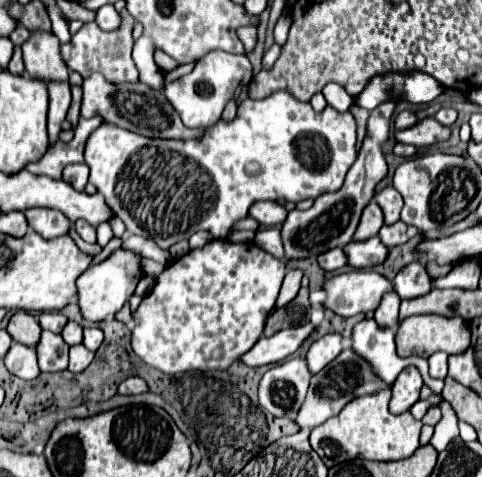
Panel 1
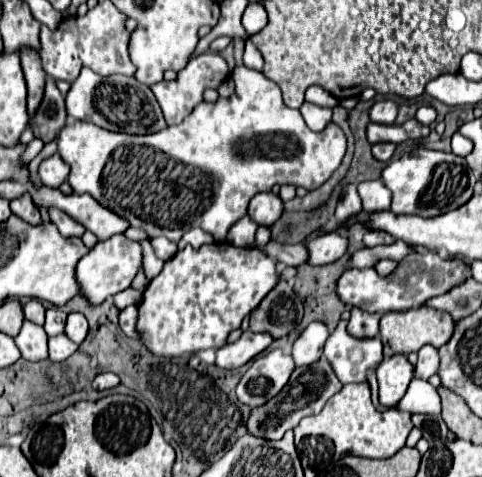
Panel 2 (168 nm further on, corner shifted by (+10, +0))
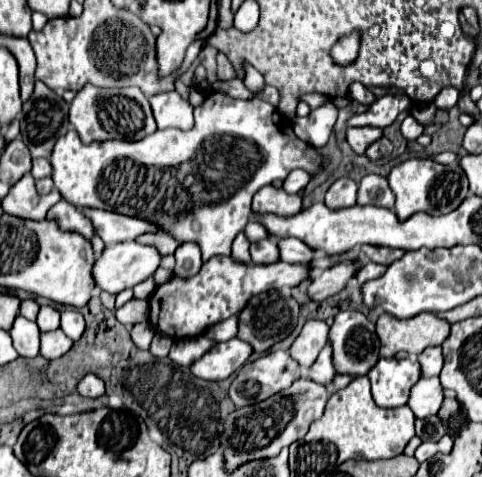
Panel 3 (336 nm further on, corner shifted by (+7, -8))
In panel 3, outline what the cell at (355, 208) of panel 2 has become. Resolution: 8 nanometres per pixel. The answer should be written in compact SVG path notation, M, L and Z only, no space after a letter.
M337 179L325 193L325 205L329 209L345 209L355 205L357 195L357 183L353 179Z

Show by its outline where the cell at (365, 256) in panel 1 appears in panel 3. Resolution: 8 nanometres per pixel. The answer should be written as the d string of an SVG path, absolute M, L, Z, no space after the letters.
M285 237L277 241L279 247L279 259L287 263L309 263L313 259L313 249L305 247L299 239Z

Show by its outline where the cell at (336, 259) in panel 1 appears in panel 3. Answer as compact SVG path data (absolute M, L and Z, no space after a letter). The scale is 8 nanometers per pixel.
M261 239L257 243L251 243L249 253L251 253L251 261L257 265L267 265L277 261L277 245L273 239Z

